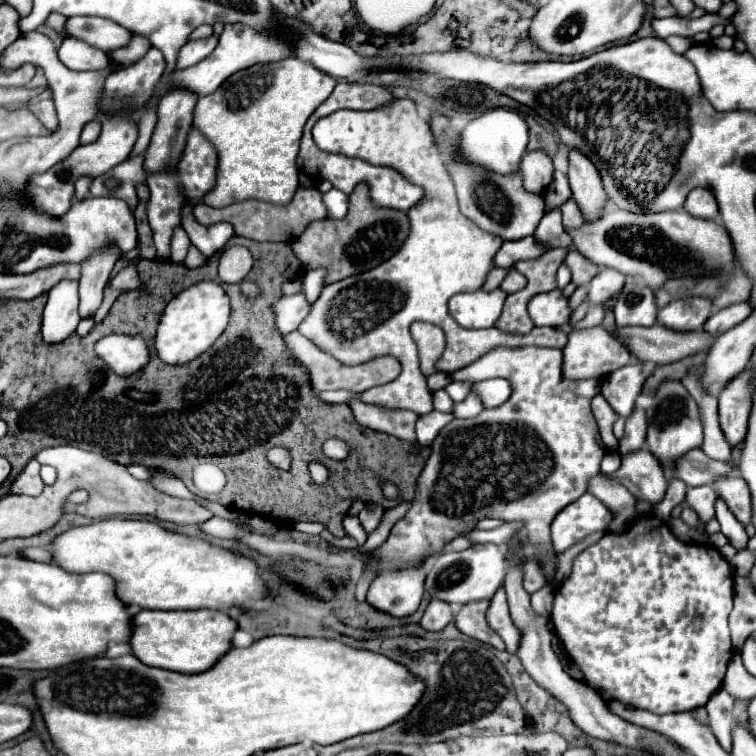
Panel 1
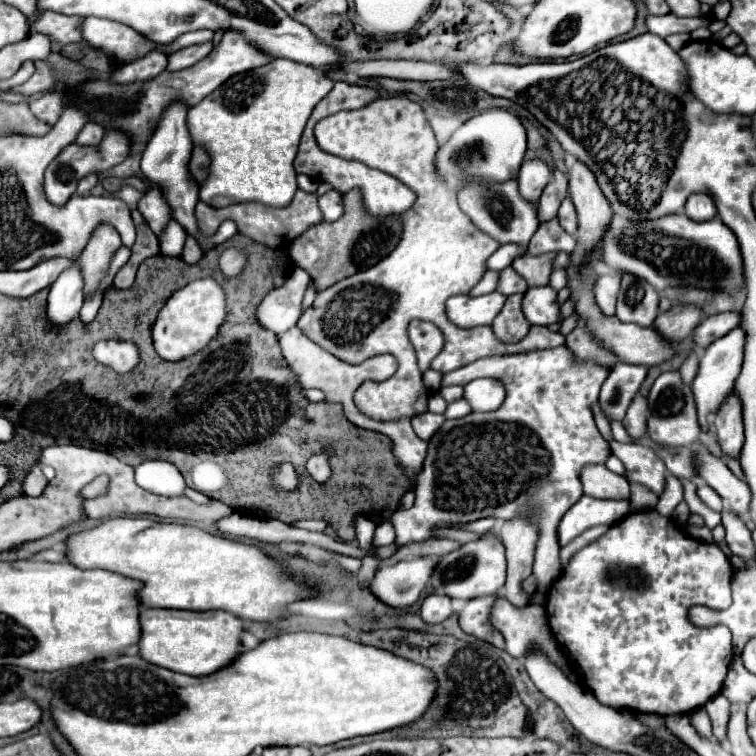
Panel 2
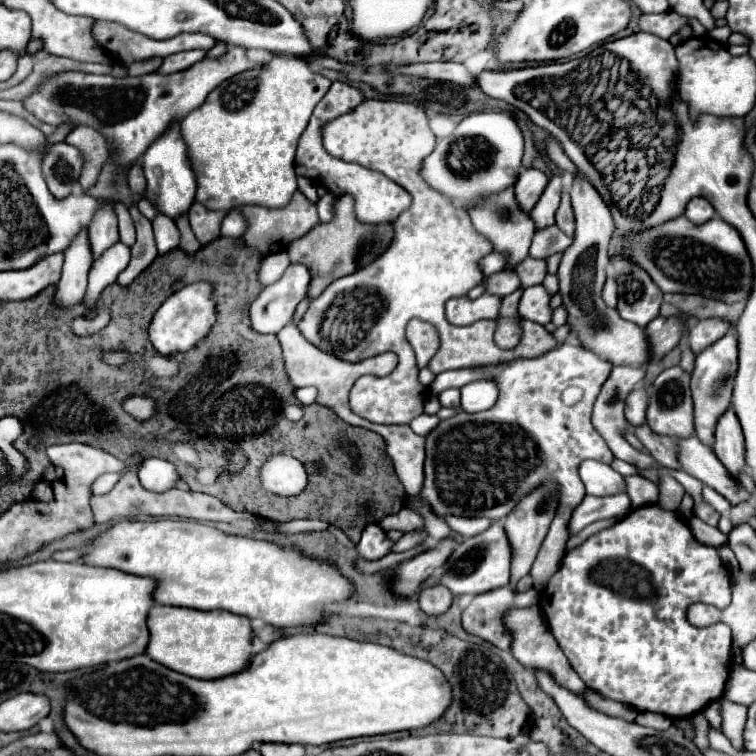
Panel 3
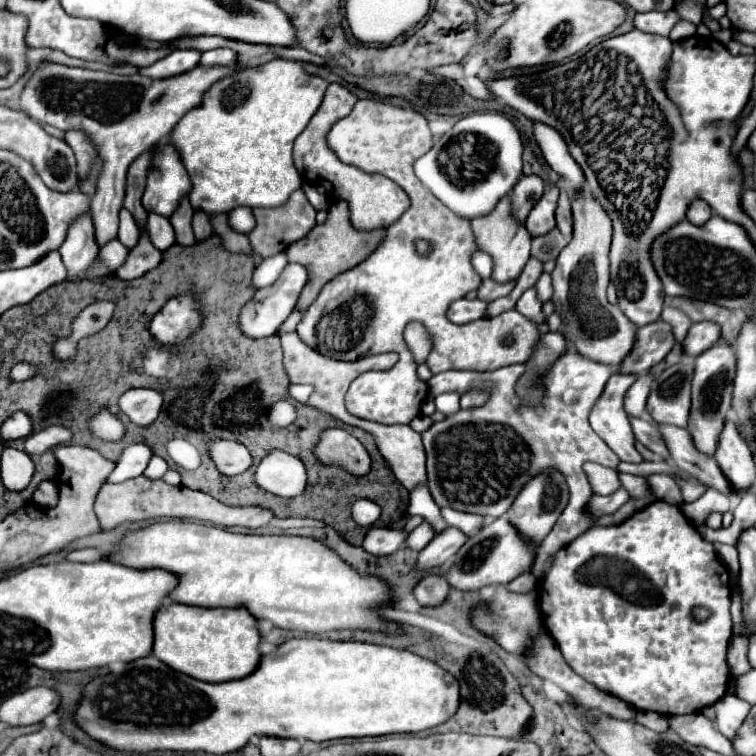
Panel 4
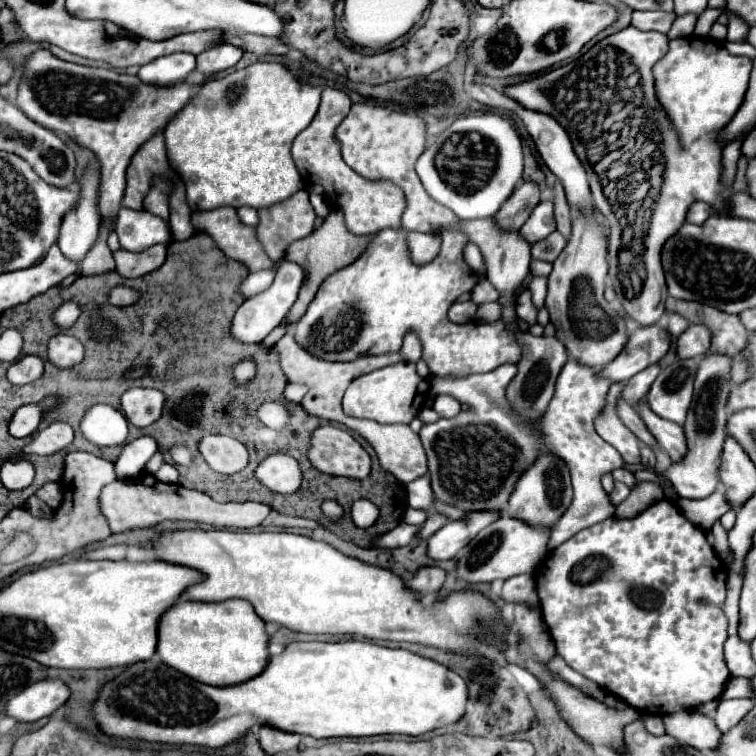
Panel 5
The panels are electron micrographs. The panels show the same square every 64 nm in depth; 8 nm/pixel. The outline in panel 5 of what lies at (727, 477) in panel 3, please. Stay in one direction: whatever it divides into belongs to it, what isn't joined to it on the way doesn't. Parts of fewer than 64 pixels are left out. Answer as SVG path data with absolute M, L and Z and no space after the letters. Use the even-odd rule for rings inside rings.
M646 402L640 404L638 412L642 414L642 420L650 428L650 432L656 436L660 448L672 458L672 464L680 462L688 454L684 428L674 424L674 422L668 422L668 420L662 420L662 418L654 416L654 412L650 412L650 408L646 408Z

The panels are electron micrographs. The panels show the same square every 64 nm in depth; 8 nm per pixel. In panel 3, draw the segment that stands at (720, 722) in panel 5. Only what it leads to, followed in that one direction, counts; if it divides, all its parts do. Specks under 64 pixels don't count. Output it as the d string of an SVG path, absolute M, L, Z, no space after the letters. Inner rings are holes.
M722 702L722 734L730 740L736 750L744 750L744 724L746 724L746 706Z

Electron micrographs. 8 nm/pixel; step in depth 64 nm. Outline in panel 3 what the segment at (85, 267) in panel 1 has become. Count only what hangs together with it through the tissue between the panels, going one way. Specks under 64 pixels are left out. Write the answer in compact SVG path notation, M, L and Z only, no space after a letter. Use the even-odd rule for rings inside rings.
M102 208L98 212L98 216L94 216L94 220L88 228L92 264L118 240L120 240L120 236L118 236L118 222L114 220L114 212L110 212L110 208Z

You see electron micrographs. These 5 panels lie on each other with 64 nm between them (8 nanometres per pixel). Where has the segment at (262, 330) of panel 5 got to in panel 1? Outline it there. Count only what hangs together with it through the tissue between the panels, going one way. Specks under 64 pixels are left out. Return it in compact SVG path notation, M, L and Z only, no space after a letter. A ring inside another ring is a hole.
M304 294L296 296L282 296L274 304L276 324L282 334L298 330L298 326L304 322L304 318L310 314L310 302L304 300Z

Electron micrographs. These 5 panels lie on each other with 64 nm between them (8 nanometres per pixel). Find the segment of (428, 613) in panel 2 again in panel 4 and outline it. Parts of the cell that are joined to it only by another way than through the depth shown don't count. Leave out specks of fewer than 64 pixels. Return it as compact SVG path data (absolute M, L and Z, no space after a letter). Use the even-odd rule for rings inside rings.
M428 576L428 578L420 580L420 584L416 584L414 596L420 602L420 606L436 608L436 606L444 604L448 590L450 590L450 586L446 584L446 580L442 576Z

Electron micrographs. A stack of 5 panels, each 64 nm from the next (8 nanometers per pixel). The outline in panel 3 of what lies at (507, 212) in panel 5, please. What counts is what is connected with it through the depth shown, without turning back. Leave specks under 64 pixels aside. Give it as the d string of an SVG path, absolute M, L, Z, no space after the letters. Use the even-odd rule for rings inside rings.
M524 166L520 168L520 176L518 176L518 182L514 184L514 190L516 190L518 202L522 204L522 208L526 208L526 212L530 212L536 206L546 184L548 184L548 176L542 170L524 168Z

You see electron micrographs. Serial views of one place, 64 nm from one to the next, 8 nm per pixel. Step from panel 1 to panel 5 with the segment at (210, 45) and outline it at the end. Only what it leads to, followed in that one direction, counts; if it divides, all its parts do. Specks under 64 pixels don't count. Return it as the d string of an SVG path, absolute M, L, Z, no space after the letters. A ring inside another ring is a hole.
M178 52L178 54L162 56L146 66L142 66L138 76L144 82L156 84L156 86L172 86L172 84L184 80L194 68L196 68L196 56Z

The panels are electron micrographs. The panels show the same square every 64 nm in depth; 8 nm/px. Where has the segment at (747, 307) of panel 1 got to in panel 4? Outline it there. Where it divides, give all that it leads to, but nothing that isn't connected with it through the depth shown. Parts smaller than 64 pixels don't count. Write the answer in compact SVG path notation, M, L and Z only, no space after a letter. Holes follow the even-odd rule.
M696 322L688 330L688 336L684 340L684 352L690 356L698 356L710 346L714 346L720 338L720 326L714 322Z

